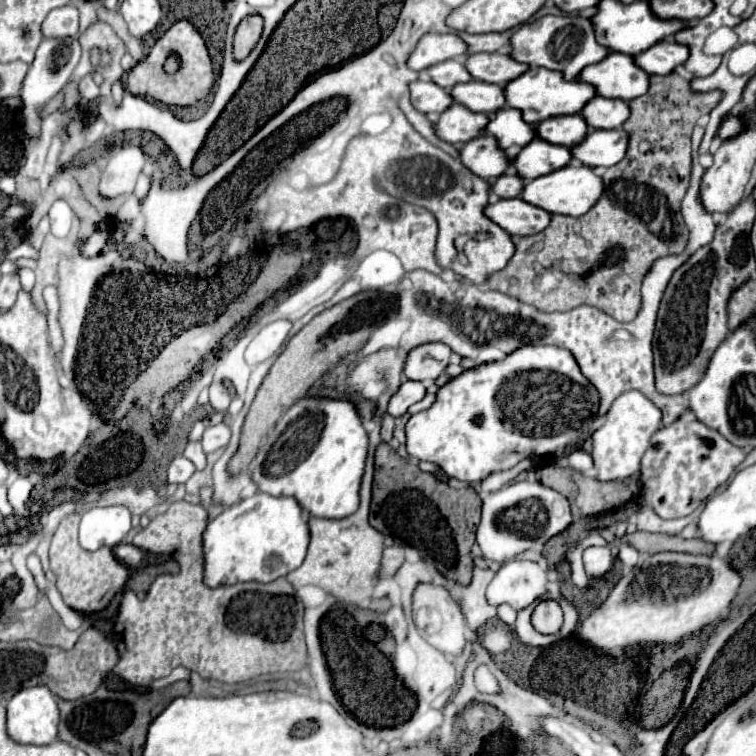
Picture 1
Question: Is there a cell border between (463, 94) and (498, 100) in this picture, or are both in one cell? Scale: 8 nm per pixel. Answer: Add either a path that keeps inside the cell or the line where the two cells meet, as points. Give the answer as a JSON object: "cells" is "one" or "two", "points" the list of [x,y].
{"cells":"one","points":[[497,104]]}

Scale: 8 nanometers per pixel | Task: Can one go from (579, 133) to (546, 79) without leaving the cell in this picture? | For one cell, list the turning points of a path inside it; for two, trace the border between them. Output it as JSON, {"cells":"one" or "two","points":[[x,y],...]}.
{"cells":"two","points":[[534,126],[536,124],[542,123],[544,120],[550,120],[551,117],[575,116],[576,114],[579,114]]}

